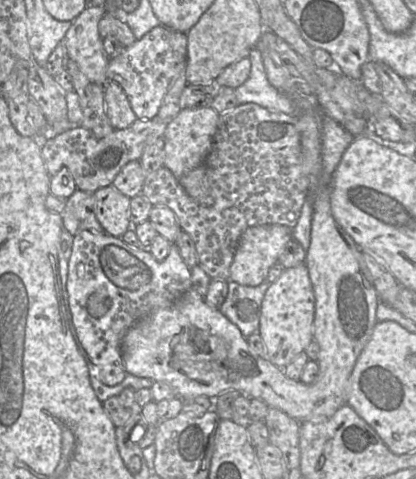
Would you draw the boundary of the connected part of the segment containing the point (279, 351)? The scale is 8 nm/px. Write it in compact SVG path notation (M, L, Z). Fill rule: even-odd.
M307 266L285 269L267 289L261 306L258 333L265 345L266 360L283 369L304 352L314 340L314 318L315 294Z

